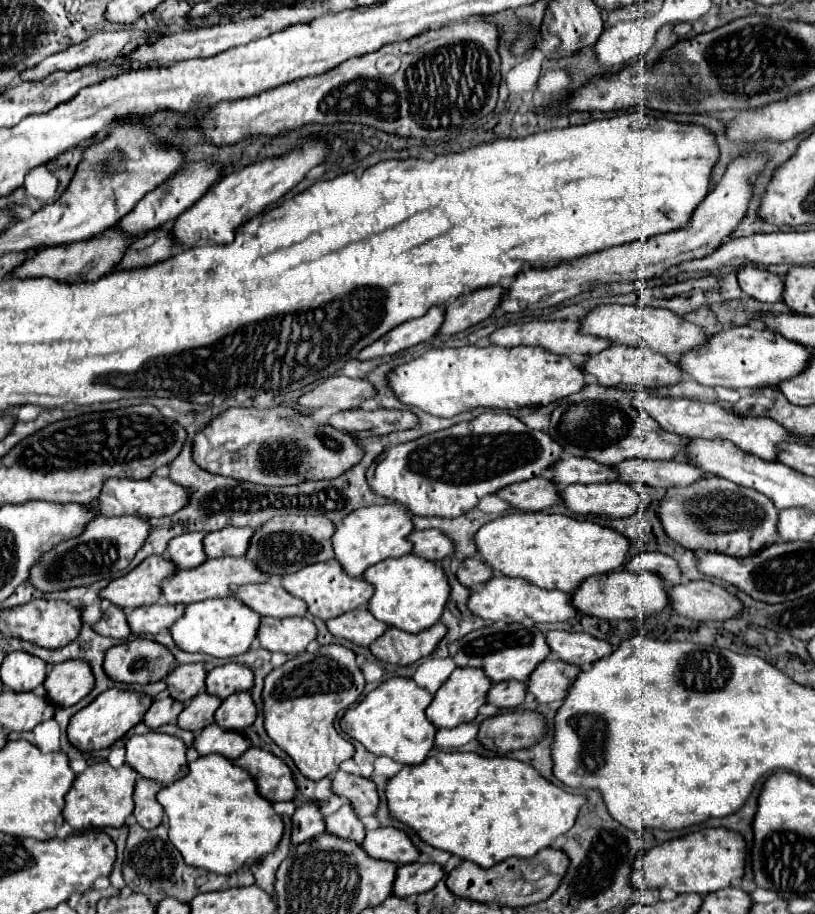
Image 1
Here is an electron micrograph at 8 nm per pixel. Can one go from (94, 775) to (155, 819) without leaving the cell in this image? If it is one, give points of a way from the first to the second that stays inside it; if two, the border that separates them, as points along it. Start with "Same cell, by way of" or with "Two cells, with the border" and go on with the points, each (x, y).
Two cells, with the border (133, 813), (135, 807), (135, 803), (133, 800), (134, 787), (136, 784), (136, 779), (139, 776)

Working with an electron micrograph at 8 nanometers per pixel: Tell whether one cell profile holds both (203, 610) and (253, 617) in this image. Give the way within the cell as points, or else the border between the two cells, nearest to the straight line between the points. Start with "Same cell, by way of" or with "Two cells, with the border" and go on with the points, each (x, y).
Same cell, by way of (209, 614), (230, 611)

